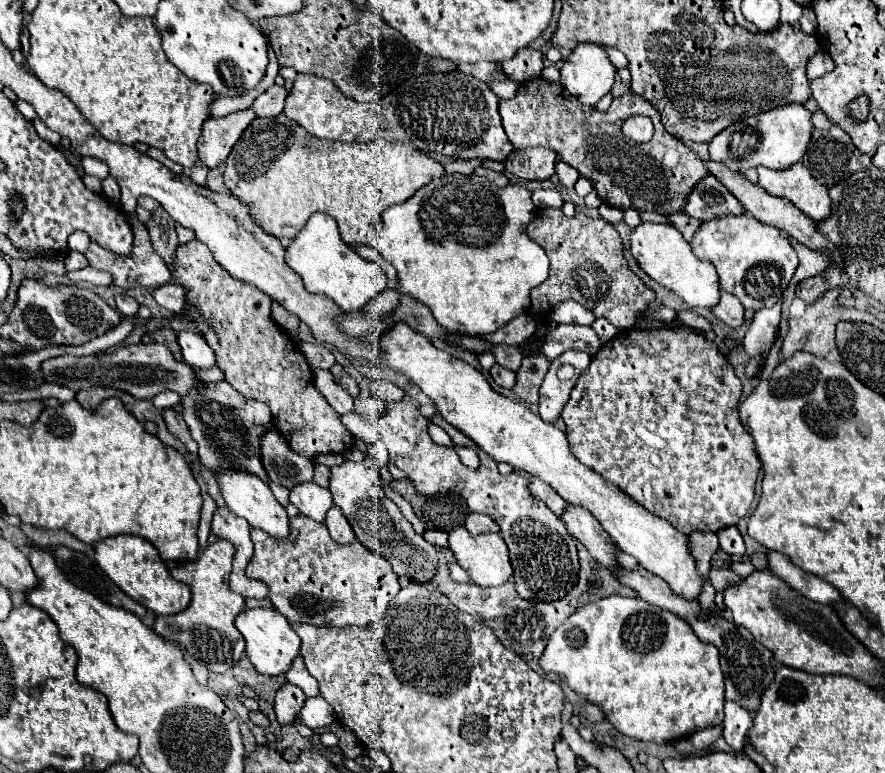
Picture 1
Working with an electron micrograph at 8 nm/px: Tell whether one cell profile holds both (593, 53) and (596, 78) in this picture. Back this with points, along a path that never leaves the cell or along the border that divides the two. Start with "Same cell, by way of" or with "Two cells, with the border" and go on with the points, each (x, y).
Same cell, by way of (592, 66)

